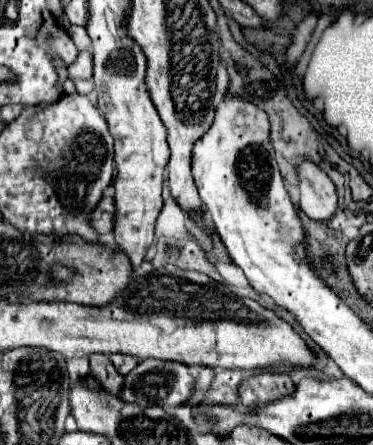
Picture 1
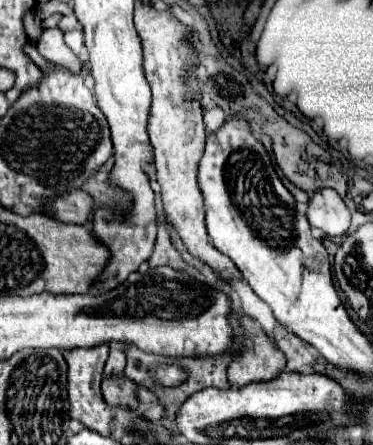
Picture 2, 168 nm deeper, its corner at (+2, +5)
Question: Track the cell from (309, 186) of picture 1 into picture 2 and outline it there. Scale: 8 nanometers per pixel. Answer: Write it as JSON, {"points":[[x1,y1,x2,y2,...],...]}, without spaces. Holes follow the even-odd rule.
{"points":[[332,189,310,195,306,217,310,225,324,231,326,237,344,237,350,233,352,215,340,195]]}

